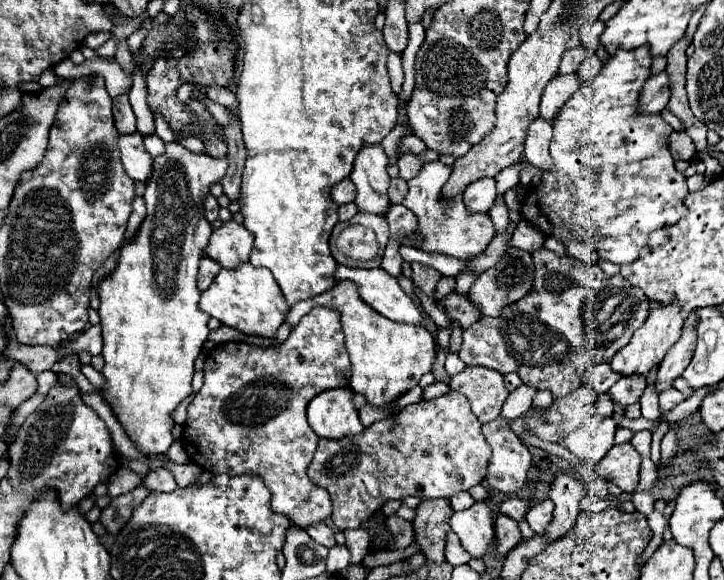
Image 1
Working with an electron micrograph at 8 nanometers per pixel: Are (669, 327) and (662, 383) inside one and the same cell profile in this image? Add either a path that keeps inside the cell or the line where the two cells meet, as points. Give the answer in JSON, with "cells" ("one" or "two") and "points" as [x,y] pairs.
{"cells":"two","points":[[658,368],[661,365],[661,362],[665,359],[667,352],[669,352],[669,350],[678,341],[680,341],[684,323],[688,320],[689,314]]}

